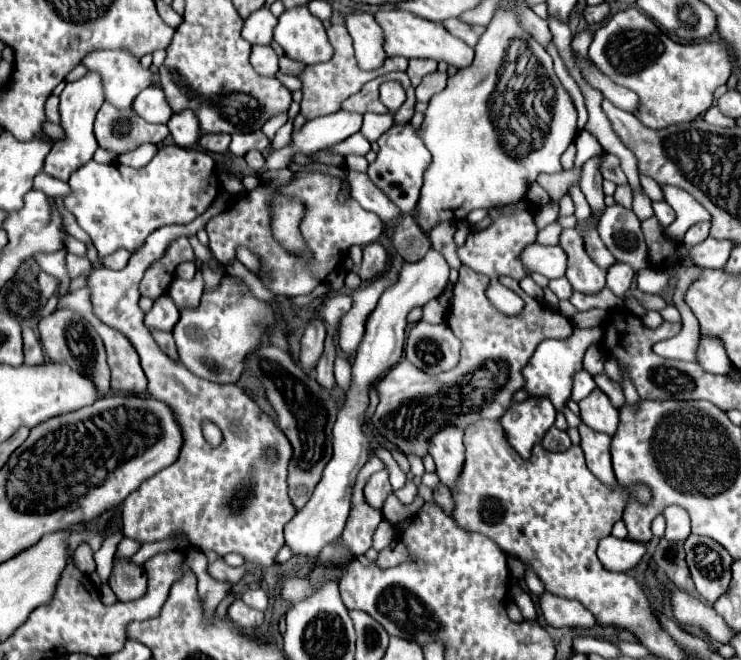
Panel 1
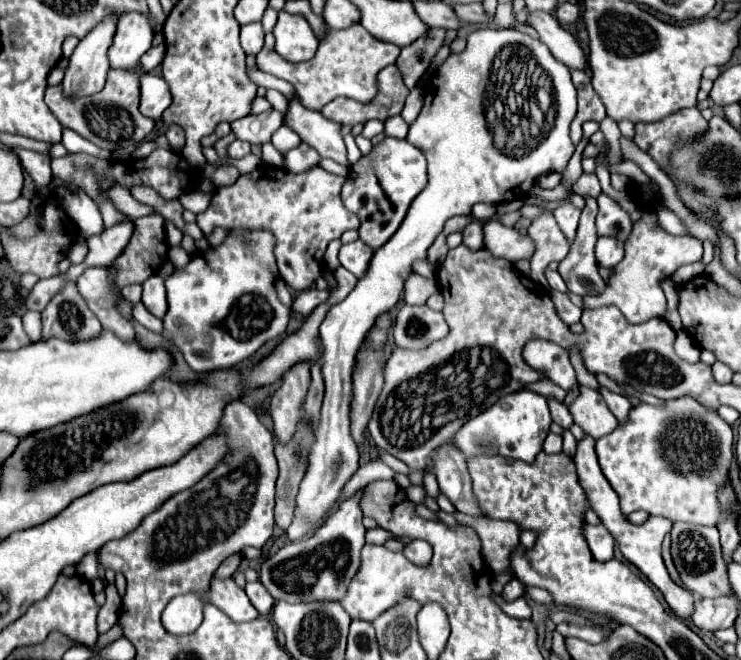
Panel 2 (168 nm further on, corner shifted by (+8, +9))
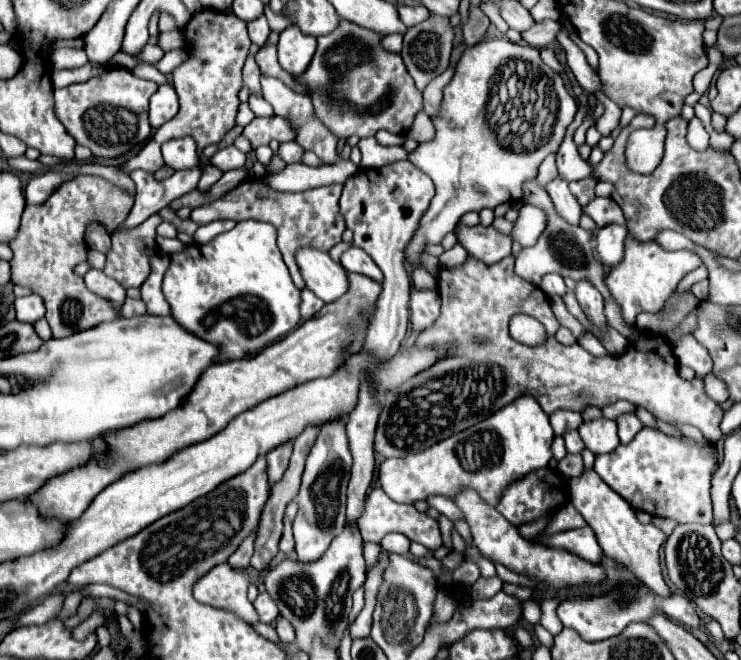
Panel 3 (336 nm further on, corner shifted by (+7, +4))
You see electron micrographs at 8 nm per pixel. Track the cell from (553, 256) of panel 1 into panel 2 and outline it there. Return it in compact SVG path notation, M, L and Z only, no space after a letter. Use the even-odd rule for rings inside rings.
M520 200L498 204L493 220L487 226L483 226L485 248L493 256L505 258L513 264L519 260L529 260L535 254L535 242L531 240L529 234L521 234L515 228L507 228L507 226L499 224L498 218L501 214L519 210L521 206Z

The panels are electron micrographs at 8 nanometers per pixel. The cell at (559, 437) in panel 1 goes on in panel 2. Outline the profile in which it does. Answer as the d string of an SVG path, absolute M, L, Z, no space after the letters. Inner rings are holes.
M549 432L547 438L545 438L545 442L543 442L543 450L547 454L555 454L555 452L561 452L561 444L563 444L563 438L559 434Z

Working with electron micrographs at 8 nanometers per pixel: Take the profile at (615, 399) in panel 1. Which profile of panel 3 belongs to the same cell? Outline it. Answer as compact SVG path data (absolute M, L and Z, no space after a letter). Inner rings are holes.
M632 413L618 417L616 423L618 423L618 437L620 437L620 443L624 443L624 445L626 445L628 441L632 441L634 435L644 427L642 421L640 421L636 415L632 415Z

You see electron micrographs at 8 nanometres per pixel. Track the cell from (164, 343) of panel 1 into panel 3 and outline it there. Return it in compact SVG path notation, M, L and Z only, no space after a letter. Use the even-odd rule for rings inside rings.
M126 297L124 299L124 305L120 307L120 315L124 317L134 317L134 315L142 315L146 311L146 305L142 299L130 299Z

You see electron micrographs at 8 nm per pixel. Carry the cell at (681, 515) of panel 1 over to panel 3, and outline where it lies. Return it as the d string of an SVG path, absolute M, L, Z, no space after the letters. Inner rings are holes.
M584 471L580 477L570 479L570 501L580 511L584 521L590 525L590 529L596 535L596 541L600 543L602 551L616 559L618 563L626 565L646 587L650 587L654 593L668 595L670 589L662 579L660 573L660 545L664 543L664 533L650 525L642 525L636 519L636 513L632 505L628 505L620 495L616 495L598 475L596 471Z

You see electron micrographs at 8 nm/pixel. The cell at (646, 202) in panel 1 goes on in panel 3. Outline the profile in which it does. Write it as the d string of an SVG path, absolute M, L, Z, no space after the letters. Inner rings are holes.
M596 93L596 97L598 97L598 99L604 103L604 107L606 107L604 115L602 115L602 117L598 119L598 123L596 123L596 129L598 129L602 135L610 135L612 129L618 127L618 121L620 121L622 111L620 111L620 107L618 107L614 101L610 101L610 99L604 97L602 93Z

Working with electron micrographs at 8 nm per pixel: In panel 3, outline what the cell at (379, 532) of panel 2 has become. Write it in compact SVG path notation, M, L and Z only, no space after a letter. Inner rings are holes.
M390 533L382 539L382 549L392 551L392 553L400 553L400 555L408 555L408 547L410 547L410 539L400 535L400 533Z

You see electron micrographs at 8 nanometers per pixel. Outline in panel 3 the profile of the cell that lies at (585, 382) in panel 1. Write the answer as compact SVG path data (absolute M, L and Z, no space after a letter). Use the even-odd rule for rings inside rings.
M558 411L550 417L550 423L556 435L564 435L568 429L578 429L578 425L582 425L582 415L574 411Z

